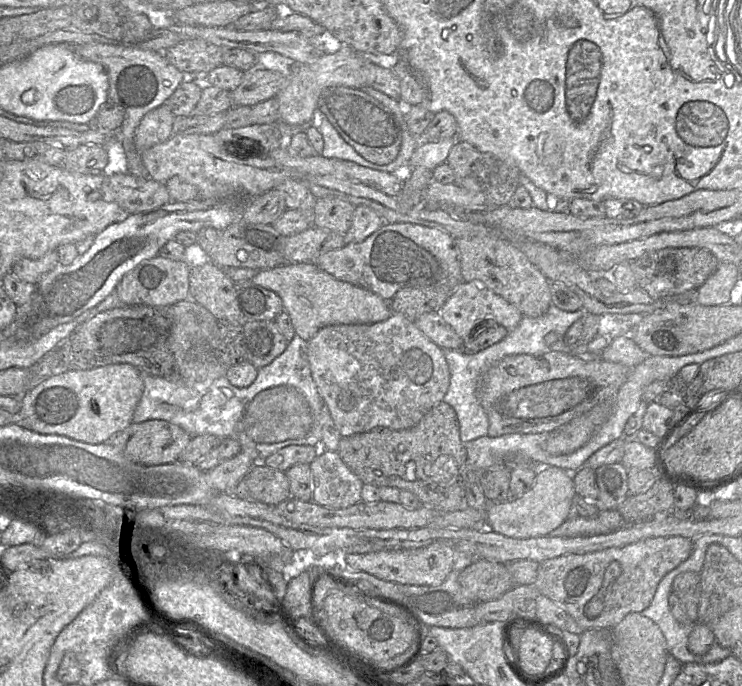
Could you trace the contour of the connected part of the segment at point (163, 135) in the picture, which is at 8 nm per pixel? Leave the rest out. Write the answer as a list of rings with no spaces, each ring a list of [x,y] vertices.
[[[166,105],[148,112],[137,126],[134,142],[137,150],[142,151],[165,142],[172,135],[175,116]]]

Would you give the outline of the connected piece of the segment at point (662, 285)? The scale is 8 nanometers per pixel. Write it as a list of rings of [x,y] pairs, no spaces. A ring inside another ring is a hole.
[[[696,247],[664,248],[631,261],[636,287],[654,299],[698,289],[716,270],[718,260],[708,250]]]

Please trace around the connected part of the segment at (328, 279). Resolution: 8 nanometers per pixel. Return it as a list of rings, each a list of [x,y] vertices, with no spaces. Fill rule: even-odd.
[[[316,263],[284,264],[259,271],[252,281],[279,295],[297,336],[308,342],[323,327],[335,324],[373,324],[387,320],[392,311],[377,294],[339,281]]]

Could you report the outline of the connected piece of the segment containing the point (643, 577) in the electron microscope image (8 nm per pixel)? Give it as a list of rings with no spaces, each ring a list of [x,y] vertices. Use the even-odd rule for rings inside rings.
[[[683,536],[655,537],[623,547],[611,547],[585,554],[565,554],[539,563],[534,583],[540,593],[568,613],[583,629],[612,629],[629,613],[641,613],[653,599],[661,579],[692,553],[693,541]]]

